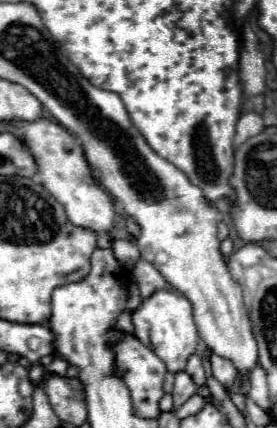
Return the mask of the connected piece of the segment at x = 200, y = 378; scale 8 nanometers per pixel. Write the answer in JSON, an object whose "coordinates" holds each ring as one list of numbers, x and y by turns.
{"coordinates":[[194,353,194,355,188,359,184,371,194,379,194,383,196,383,198,387,206,385,206,373,204,373,204,367,202,367,202,359,200,359,200,355]]}

